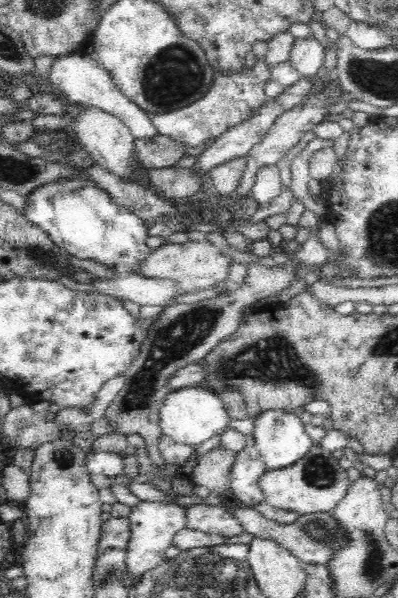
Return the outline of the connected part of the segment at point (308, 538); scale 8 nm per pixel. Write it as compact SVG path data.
M232 503L231 506L228 511L242 523L246 533L250 533L254 538L278 543L278 546L283 546L291 551L292 555L300 559L303 564L330 563L334 559L336 551L342 549L347 543L351 543L351 540L347 539L347 535L345 535L345 529L339 525L332 512L300 515L294 523L281 525L266 519L262 516L262 513L252 507L244 507L237 503Z

